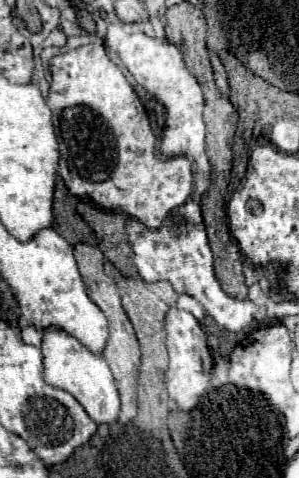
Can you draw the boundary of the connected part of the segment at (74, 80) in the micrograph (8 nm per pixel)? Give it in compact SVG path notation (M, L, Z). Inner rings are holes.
M94 42L64 54L56 54L50 60L52 82L48 106L52 110L52 124L58 136L58 152L60 158L68 164L68 170L72 174L68 188L74 196L88 198L94 204L108 210L120 210L140 220L148 228L160 228L166 214L172 208L182 206L192 196L192 162L186 156L176 158L156 156L150 120L134 86L126 80L122 71L124 74L130 74L126 66L120 65L118 68L108 58L106 46L102 42Z

